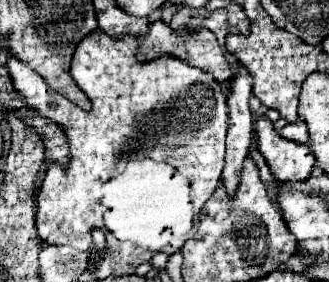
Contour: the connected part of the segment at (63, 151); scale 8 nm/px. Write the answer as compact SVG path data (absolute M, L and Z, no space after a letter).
M22 107L22 109L18 109L18 115L22 119L26 119L26 123L32 125L42 135L44 147L48 151L46 159L48 161L56 161L56 163L66 163L66 159L68 159L68 139L66 139L66 133L56 123L52 123L50 119L44 119L42 115L38 115L36 109Z

